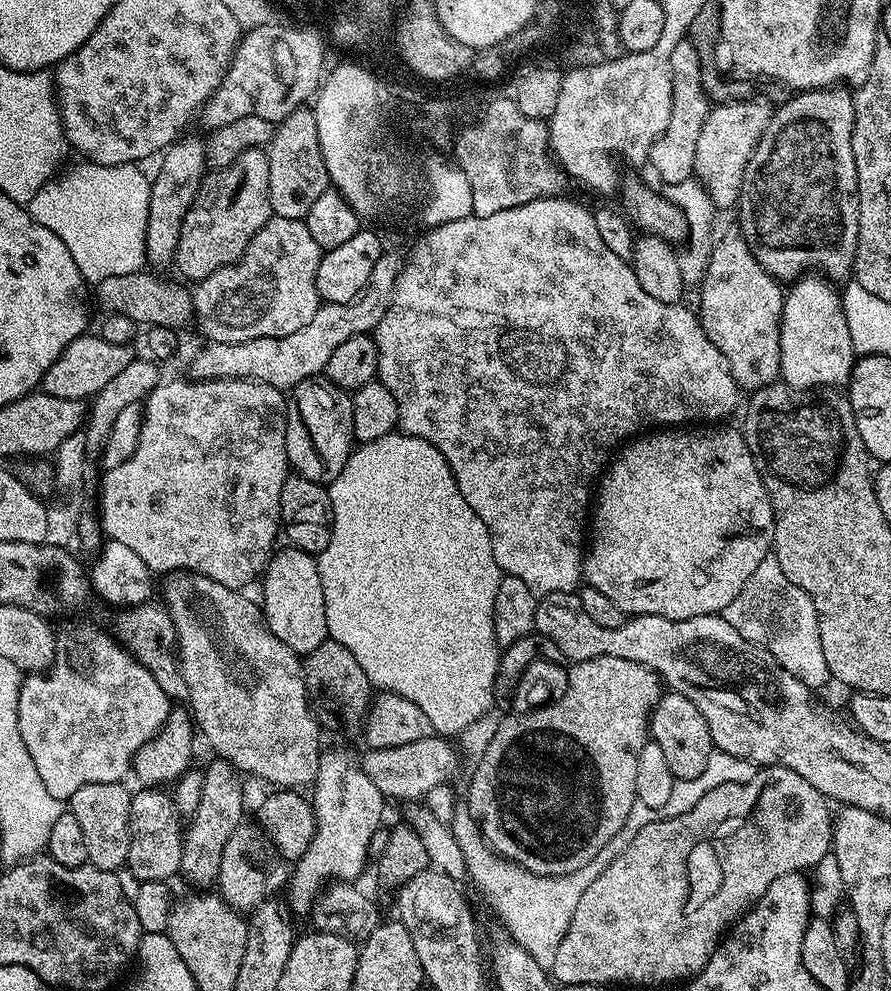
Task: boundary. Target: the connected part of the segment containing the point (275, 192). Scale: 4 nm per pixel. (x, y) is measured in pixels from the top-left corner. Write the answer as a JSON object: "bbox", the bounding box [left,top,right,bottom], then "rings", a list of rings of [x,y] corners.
{"bbox":[266,106,329,220],"rings":[[[305,106],[294,110],[275,125],[272,140],[266,146],[270,162],[270,206],[273,216],[304,220],[310,206],[329,188],[326,162],[322,158],[322,146],[318,144],[316,113]]]}

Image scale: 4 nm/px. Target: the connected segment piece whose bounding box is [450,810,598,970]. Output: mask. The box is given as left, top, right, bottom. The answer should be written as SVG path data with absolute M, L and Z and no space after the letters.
M467 810L457 811L450 823L452 834L458 846L462 848L465 855L466 866L471 883L476 883L476 888L488 900L496 900L496 912L500 915L500 920L504 923L504 932L509 937L521 944L544 969L551 969L554 962L554 954L558 954L558 946L570 926L570 918L574 918L574 906L578 906L578 898L582 898L582 890L590 886L590 882L596 877L598 871L595 863L582 866L582 870L574 870L565 876L539 876L530 870L526 870L520 864L513 864L510 860L505 860L503 856L493 852L488 843L484 841L483 834L480 833L479 823Z

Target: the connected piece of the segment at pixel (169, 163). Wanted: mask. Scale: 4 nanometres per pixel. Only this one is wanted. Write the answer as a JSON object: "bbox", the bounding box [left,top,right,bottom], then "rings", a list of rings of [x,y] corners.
{"bbox":[146,135,206,270],"rings":[[[185,135],[168,145],[159,157],[160,169],[151,177],[152,193],[150,194],[150,210],[146,222],[146,260],[153,269],[164,270],[176,259],[176,247],[182,230],[182,218],[186,218],[186,210],[194,202],[206,175],[206,154],[204,140],[201,137]]]}

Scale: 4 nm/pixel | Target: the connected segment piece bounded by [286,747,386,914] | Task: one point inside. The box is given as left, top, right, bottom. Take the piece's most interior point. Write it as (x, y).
(347, 805)

